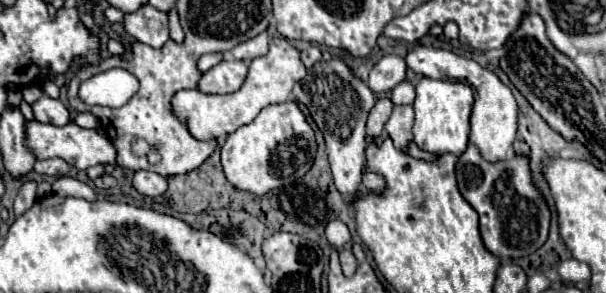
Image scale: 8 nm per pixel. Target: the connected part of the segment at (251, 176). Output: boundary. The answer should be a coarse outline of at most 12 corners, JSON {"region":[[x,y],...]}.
{"region":[[298,103],[264,107],[222,147],[254,195],[304,177],[318,145]]}

